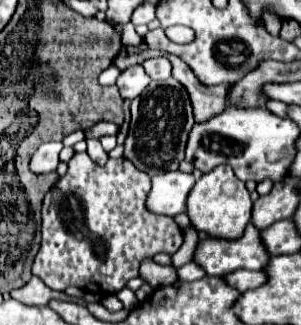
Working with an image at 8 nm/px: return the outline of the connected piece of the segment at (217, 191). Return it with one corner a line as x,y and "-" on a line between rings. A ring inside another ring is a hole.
220,165
220,167
212,169
210,173
202,175
196,181
196,185
192,187
192,191
188,195
188,203
186,203
186,215
190,217
192,227
196,231
204,231
208,237
214,237
214,239
242,237
244,227
250,221
250,213
252,213
250,193
244,187
244,183
234,177
232,167
228,167
228,165
-
228,183
230,183
230,191
224,189

